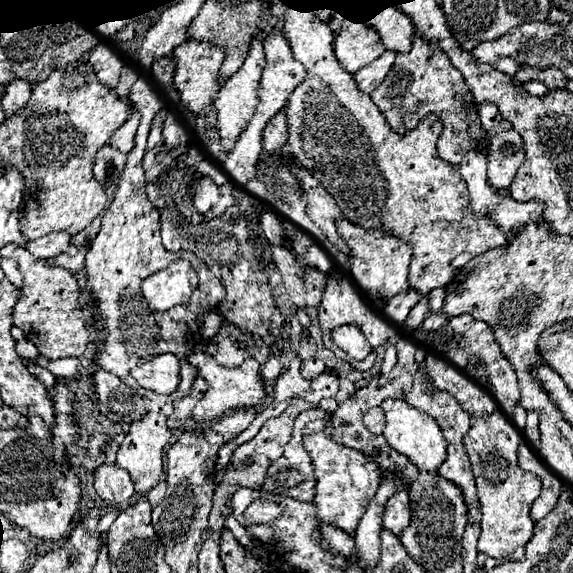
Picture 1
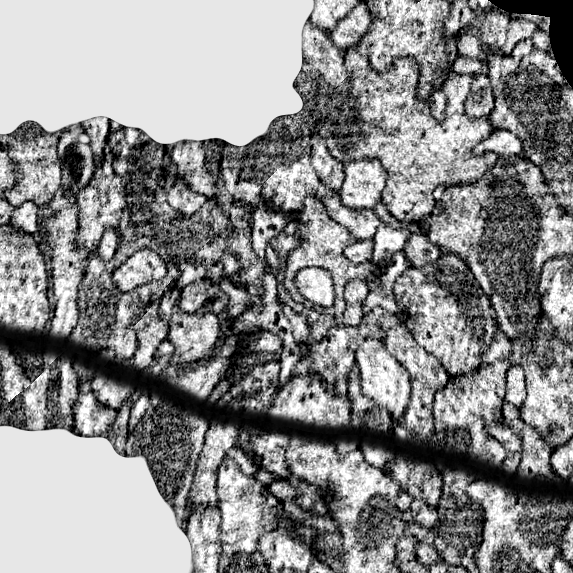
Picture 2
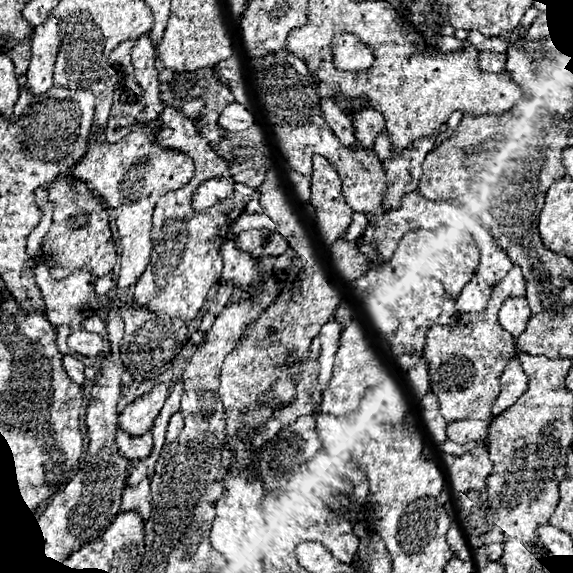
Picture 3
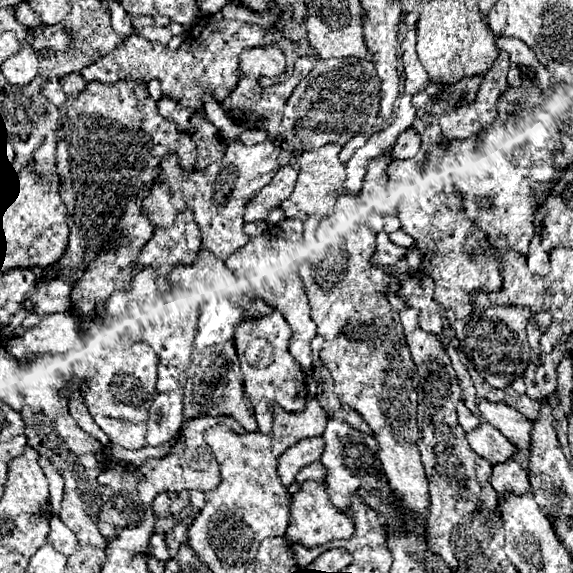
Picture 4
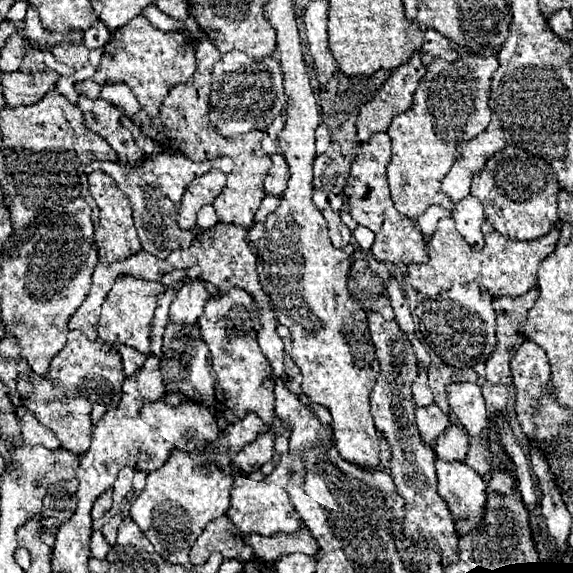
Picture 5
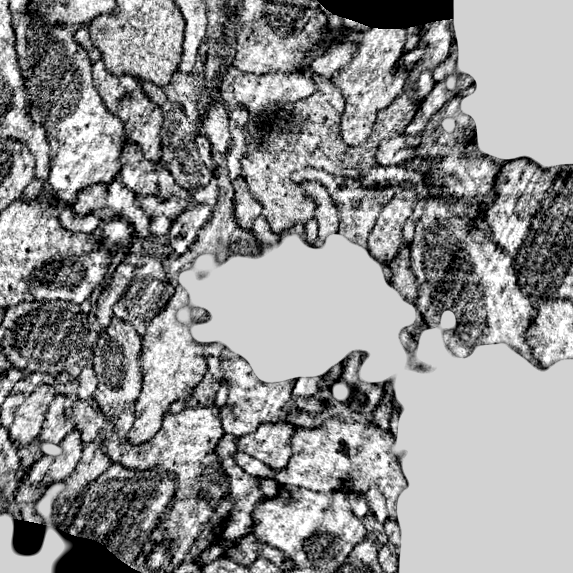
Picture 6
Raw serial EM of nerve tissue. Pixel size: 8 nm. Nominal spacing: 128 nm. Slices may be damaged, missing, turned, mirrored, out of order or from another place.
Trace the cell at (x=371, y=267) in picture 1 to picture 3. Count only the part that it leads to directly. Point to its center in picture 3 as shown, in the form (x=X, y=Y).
(x=368, y=123)

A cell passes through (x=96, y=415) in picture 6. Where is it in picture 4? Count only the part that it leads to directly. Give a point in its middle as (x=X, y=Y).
(x=488, y=443)

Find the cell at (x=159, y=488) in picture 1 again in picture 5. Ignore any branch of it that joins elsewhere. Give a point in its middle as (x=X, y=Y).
(x=421, y=392)

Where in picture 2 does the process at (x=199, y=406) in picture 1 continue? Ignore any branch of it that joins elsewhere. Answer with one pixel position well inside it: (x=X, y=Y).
(x=196, y=338)

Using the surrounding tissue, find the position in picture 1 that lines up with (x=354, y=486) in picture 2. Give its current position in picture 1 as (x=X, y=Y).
(x=383, y=566)

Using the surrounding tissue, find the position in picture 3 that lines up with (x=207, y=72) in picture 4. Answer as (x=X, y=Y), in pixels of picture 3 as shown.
(x=406, y=75)

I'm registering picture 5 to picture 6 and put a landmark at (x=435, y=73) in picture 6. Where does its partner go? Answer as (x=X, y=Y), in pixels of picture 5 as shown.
(x=88, y=55)

